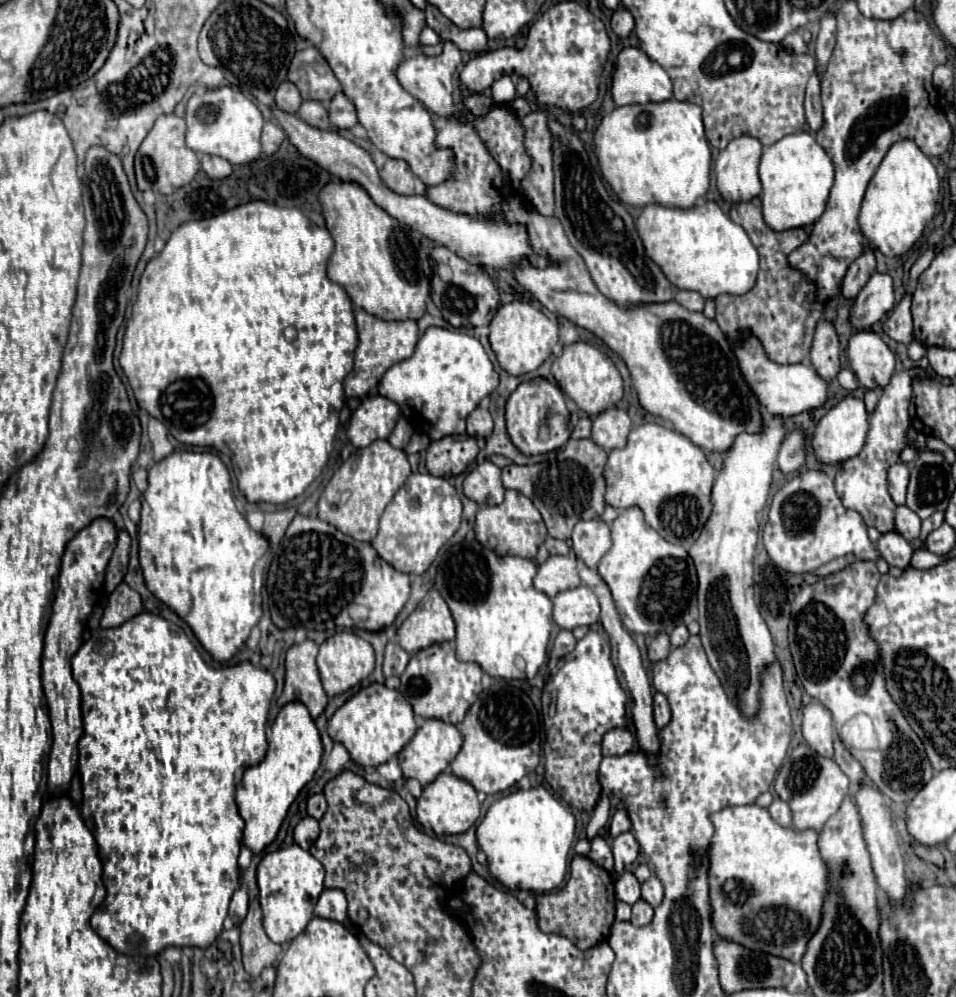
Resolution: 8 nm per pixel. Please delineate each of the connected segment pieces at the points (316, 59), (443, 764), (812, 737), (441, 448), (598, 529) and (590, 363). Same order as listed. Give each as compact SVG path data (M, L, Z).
M307 47L293 57L287 79L297 85L303 99L329 101L341 91L335 73L315 47Z
M427 719L417 733L413 735L413 739L403 747L403 751L397 755L399 765L403 769L403 777L413 777L417 779L421 785L431 783L439 773L443 773L449 763L455 759L455 755L459 753L463 743L461 733L457 731L455 725L451 723L441 723L441 719Z
M809 703L803 707L801 733L813 751L825 757L833 757L833 719L827 707L821 703Z
M453 435L433 441L425 453L427 469L437 477L455 477L473 463L477 451L477 441L469 435Z
M601 519L579 521L573 529L573 551L577 557L585 561L589 569L597 569L599 559L611 547L611 533L609 525Z
M583 341L567 345L563 349L563 355L553 361L551 373L557 381L557 385L561 387L561 391L571 401L575 401L581 411L585 411L591 417L605 411L605 407L617 405L623 397L623 379L615 367L615 363L605 353L601 353L599 349L595 349L593 345L587 345Z

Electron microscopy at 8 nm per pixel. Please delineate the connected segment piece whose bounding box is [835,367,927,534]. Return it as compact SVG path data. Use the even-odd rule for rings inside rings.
M923 367L905 369L901 373L895 373L891 381L885 385L883 395L871 415L871 429L867 445L861 449L859 455L847 459L841 469L835 475L835 491L843 505L847 509L855 509L861 513L863 521L867 525L873 525L875 529L883 534L895 529L895 509L889 491L887 491L887 469L891 463L899 461L901 451L907 443L907 431L911 427L909 419L909 399L911 399L911 381L915 377L923 377L927 371Z

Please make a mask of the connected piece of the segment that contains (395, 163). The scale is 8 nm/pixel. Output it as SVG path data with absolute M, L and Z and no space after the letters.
M387 159L385 167L379 171L383 183L399 193L399 195L413 195L413 171L401 159Z

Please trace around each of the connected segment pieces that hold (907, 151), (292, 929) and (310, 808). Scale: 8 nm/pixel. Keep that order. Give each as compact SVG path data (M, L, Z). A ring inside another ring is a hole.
M901 139L901 141L891 145L891 149L883 157L877 173L869 181L869 187L865 191L865 199L863 199L863 205L861 205L861 211L859 211L861 233L883 255L889 255L889 257L903 255L915 245L915 241L921 237L925 225L933 219L937 199L939 199L939 175L937 175L935 165L929 161L927 155L921 153L921 149L915 145L915 141Z
M291 845L275 853L265 853L257 865L257 887L263 909L263 927L275 943L293 941L313 917L313 907L323 891L325 867L305 849Z
M317 793L317 795L309 797L309 801L307 801L307 813L313 819L321 819L325 809L327 809L327 803L325 803L325 795L323 793Z

